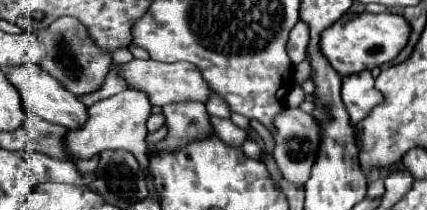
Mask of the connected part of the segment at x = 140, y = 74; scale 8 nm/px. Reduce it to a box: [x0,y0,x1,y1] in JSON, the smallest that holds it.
[117,59,211,107]

